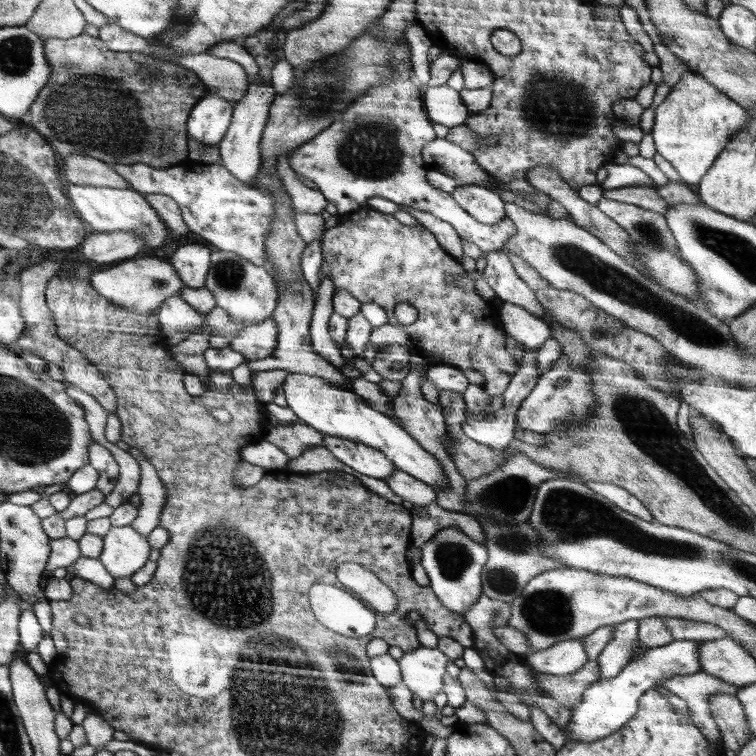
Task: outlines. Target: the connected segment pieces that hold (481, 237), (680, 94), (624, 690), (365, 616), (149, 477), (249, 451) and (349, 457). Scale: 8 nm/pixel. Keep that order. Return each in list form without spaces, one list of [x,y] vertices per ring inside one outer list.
[[[399,40],[391,48],[393,76],[387,82],[373,86],[364,96],[352,102],[326,131],[312,141],[300,145],[289,154],[288,162],[297,176],[312,180],[332,202],[338,214],[349,213],[366,204],[373,196],[382,196],[397,204],[430,212],[449,222],[462,240],[476,244],[483,252],[502,250],[517,230],[509,217],[498,223],[484,224],[458,204],[451,193],[428,182],[423,150],[437,137],[431,118],[422,106],[420,90],[410,82],[411,52],[406,41]]]
[[[686,73],[655,109],[651,136],[655,150],[668,160],[688,185],[699,185],[740,129],[748,125],[747,110],[720,92],[702,75]]]
[[[673,640],[671,644],[655,647],[634,658],[616,676],[600,679],[584,691],[582,702],[575,706],[568,727],[562,731],[567,739],[592,742],[606,738],[623,728],[638,711],[640,696],[667,676],[694,674],[700,671],[700,645],[692,640]]]
[[[320,582],[312,585],[308,596],[314,619],[325,628],[348,638],[361,638],[374,631],[374,612],[351,592]]]
[[[131,447],[130,451],[140,465],[137,493],[141,500],[136,520],[131,525],[142,536],[148,536],[159,524],[160,511],[166,498],[166,489],[154,465],[150,464],[142,452],[136,447]]]
[[[266,439],[244,446],[240,449],[239,455],[242,461],[261,466],[265,473],[284,469],[291,460],[287,454]]]
[[[324,435],[322,446],[341,460],[346,466],[357,470],[360,474],[385,480],[397,468],[396,465],[379,450],[358,441]]]

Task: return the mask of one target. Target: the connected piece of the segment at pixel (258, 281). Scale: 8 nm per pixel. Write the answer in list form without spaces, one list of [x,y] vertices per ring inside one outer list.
[[[216,249],[212,252],[211,271],[206,278],[206,288],[216,298],[216,306],[224,308],[228,316],[244,326],[271,318],[280,302],[276,280],[260,265],[252,264],[234,252]]]

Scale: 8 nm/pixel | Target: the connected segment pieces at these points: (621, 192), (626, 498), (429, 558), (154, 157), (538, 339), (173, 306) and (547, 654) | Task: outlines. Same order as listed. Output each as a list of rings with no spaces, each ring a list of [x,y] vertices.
[[[624,186],[619,189],[605,190],[603,197],[623,203],[635,204],[661,215],[669,207],[669,204],[663,198],[660,198],[655,186]]]
[[[588,482],[587,485],[600,493],[605,499],[611,500],[618,508],[630,512],[642,520],[654,520],[650,509],[646,508],[641,500],[638,500],[624,488],[616,486],[611,482]]]
[[[448,526],[439,530],[432,538],[419,547],[420,564],[425,568],[430,579],[429,588],[438,597],[446,609],[463,617],[477,604],[482,591],[482,567],[488,560],[484,544],[474,542],[459,527]]]
[[[87,32],[71,39],[49,39],[47,41],[47,57],[52,65],[52,78],[41,92],[40,99],[36,100],[36,104],[32,106],[29,116],[32,114],[34,128],[38,132],[44,132],[44,136],[48,136],[48,140],[52,140],[52,144],[56,144],[58,152],[62,152],[64,156],[96,156],[96,158],[100,158],[108,164],[142,163],[156,169],[174,167],[178,165],[180,160],[184,160],[189,155],[189,150],[186,148],[186,142],[189,140],[186,136],[188,134],[186,132],[186,120],[190,118],[192,108],[203,99],[208,90],[193,70],[184,68],[178,63],[153,57],[152,54],[144,54],[144,52],[116,52],[110,50],[104,40]]]
[[[505,301],[501,304],[504,328],[509,336],[535,352],[551,337],[549,323],[535,317],[521,306]]]
[[[176,293],[157,308],[159,323],[164,335],[172,333],[188,333],[189,335],[200,330],[205,323],[205,316],[199,313],[189,302]]]
[[[583,638],[566,640],[566,642],[560,642],[552,648],[527,655],[524,659],[534,672],[567,675],[580,670],[588,662],[582,640]]]

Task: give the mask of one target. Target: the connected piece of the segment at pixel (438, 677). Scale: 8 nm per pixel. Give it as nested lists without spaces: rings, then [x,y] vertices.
[[[419,646],[400,658],[402,682],[410,692],[424,701],[434,698],[443,687],[443,676],[449,660],[438,648]]]

